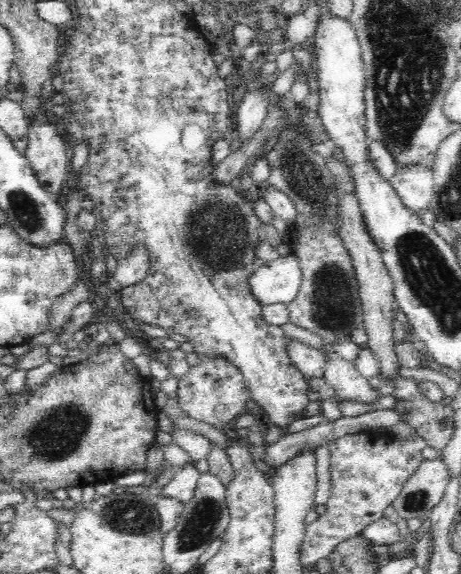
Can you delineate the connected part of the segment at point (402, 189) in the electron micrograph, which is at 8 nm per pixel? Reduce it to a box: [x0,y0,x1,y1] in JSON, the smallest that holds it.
[389,168,434,215]

